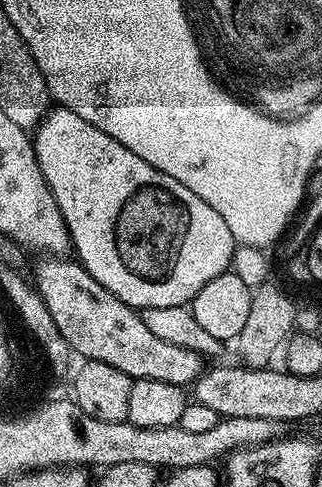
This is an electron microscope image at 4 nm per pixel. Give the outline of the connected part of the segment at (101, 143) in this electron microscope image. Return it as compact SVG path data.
M60 106L50 107L32 133L31 139L35 158L39 162L39 170L63 214L63 222L69 231L72 251L74 253L77 251L76 259L89 271L91 278L95 278L95 282L99 282L107 290L111 290L111 294L115 294L130 308L140 310L155 306L188 305L195 298L195 294L199 294L199 290L203 290L203 286L207 286L207 282L211 282L211 278L219 278L219 274L230 271L235 241L231 230L227 230L227 222L223 222L223 218L219 218L219 214L215 214L215 210L211 210L211 206L207 206L207 202L203 202L203 198L199 198L199 194L191 194L191 190L187 190L187 186L183 186L183 182L175 182L175 178L163 174L163 170L155 170L155 166L147 166L147 162L143 162L143 158L139 158L139 154L131 154L131 150L127 150L127 146L119 146L119 142L115 142L115 138L103 134L103 130L91 126L91 122L83 122L83 118L79 118L79 114L71 114L71 110Z

